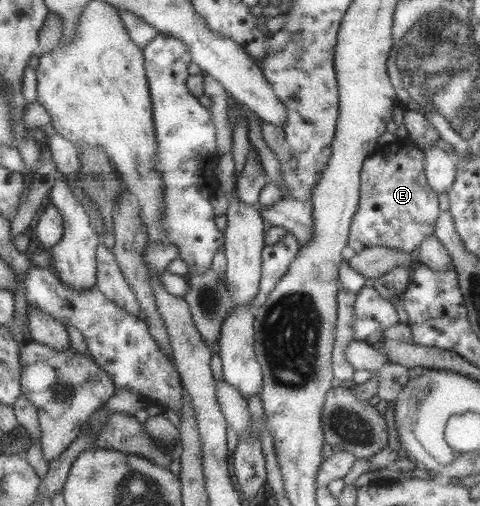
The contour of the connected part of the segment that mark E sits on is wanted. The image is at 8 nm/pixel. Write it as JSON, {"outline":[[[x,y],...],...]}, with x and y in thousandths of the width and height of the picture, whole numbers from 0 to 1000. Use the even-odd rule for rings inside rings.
{"outline":[[[829,277],[821,285],[788,289],[767,306],[750,336],[746,411],[733,429],[721,486],[738,498],[779,486],[804,486],[854,500],[877,482],[885,466],[902,464],[917,415],[908,379],[898,375],[888,358],[881,310],[881,298],[852,277]]]}

